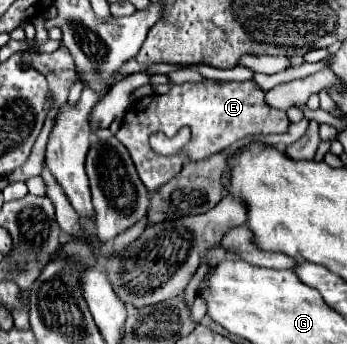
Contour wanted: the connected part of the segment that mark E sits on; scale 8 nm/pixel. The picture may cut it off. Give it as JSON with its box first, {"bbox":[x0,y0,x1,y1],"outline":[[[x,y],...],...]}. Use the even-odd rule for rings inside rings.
{"bbox":[117,79,289,193],"outline":[[[205,79],[203,83],[183,83],[171,85],[169,93],[165,95],[149,95],[137,99],[129,105],[121,127],[117,131],[117,139],[129,149],[131,159],[137,167],[137,173],[147,187],[149,193],[157,191],[161,185],[171,181],[187,163],[203,161],[235,141],[249,137],[249,135],[267,135],[267,133],[285,133],[289,127],[289,119],[285,111],[277,111],[265,105],[265,91],[261,91],[253,81],[211,81]],[[181,127],[191,129],[189,143],[175,155],[163,157],[157,155],[149,147],[149,137],[157,131],[165,135],[175,135]]]}

